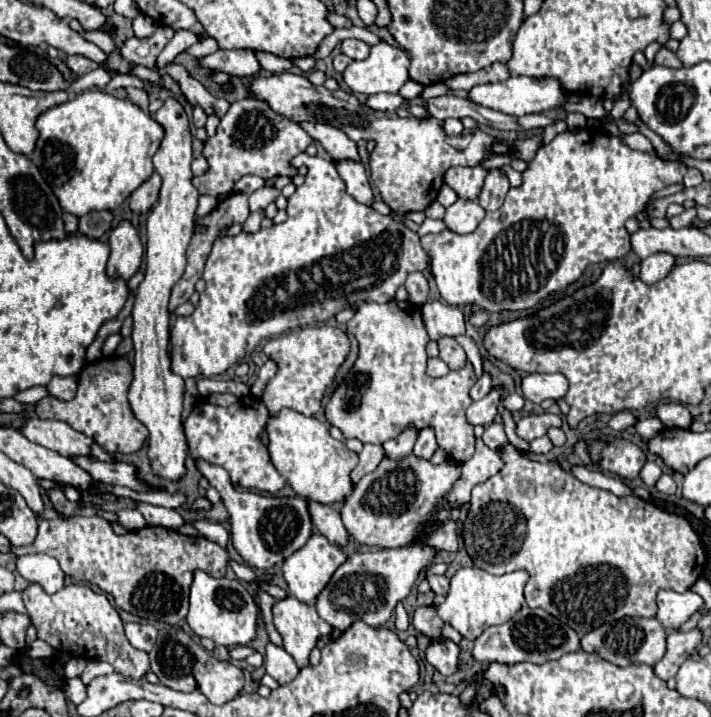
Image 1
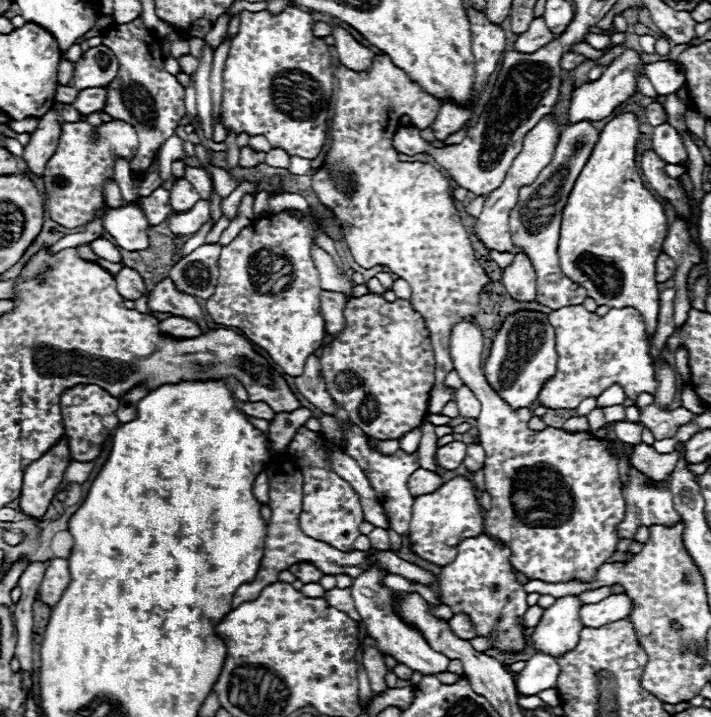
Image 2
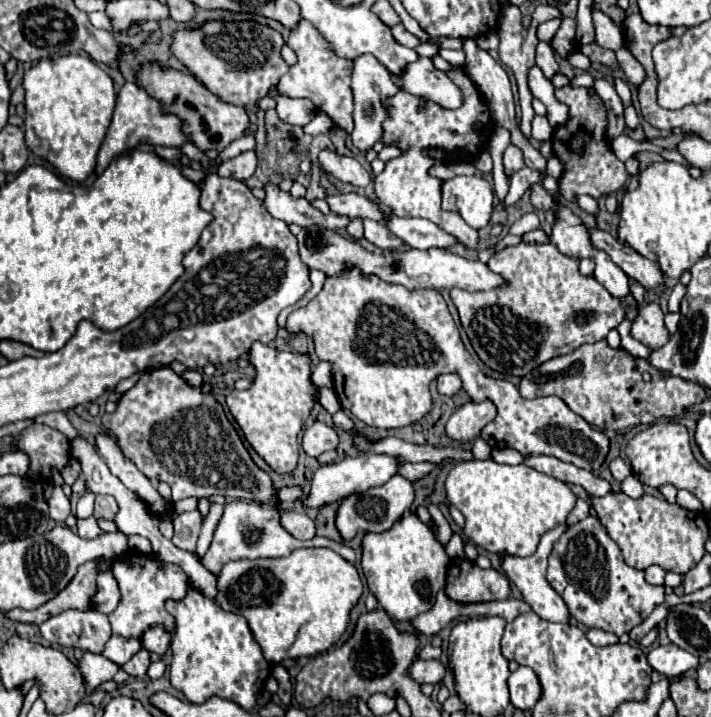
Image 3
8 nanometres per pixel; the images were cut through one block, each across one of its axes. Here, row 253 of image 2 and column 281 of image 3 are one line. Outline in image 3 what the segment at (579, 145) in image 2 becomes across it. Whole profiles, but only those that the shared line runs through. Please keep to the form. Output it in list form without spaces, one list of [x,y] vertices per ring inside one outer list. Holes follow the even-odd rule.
[[[236,500],[224,506],[224,514],[218,522],[218,528],[214,532],[212,544],[208,548],[208,552],[202,558],[202,564],[212,572],[218,574],[220,568],[228,562],[228,560],[238,560],[238,558],[282,558],[288,556],[290,552],[298,550],[298,548],[332,548],[334,552],[338,552],[344,560],[354,562],[354,552],[350,546],[346,546],[344,542],[334,542],[328,538],[312,538],[312,540],[296,540],[292,534],[288,534],[284,530],[284,526],[280,524],[280,512],[276,508],[268,508],[256,502],[246,502],[246,500]]]

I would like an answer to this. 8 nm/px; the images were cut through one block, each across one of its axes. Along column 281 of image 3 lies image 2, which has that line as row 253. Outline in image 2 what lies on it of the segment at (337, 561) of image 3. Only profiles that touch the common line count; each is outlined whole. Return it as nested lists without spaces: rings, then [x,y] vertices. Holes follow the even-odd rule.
[[[620,112],[616,114],[602,130],[588,164],[582,168],[576,184],[568,196],[568,202],[562,212],[560,224],[560,268],[562,272],[584,286],[588,296],[596,300],[596,304],[606,304],[610,308],[636,308],[644,320],[648,338],[652,338],[658,320],[658,288],[654,280],[654,262],[662,254],[662,244],[668,232],[668,218],[664,206],[646,190],[640,170],[636,164],[636,142],[640,138],[640,122],[634,112]]]

